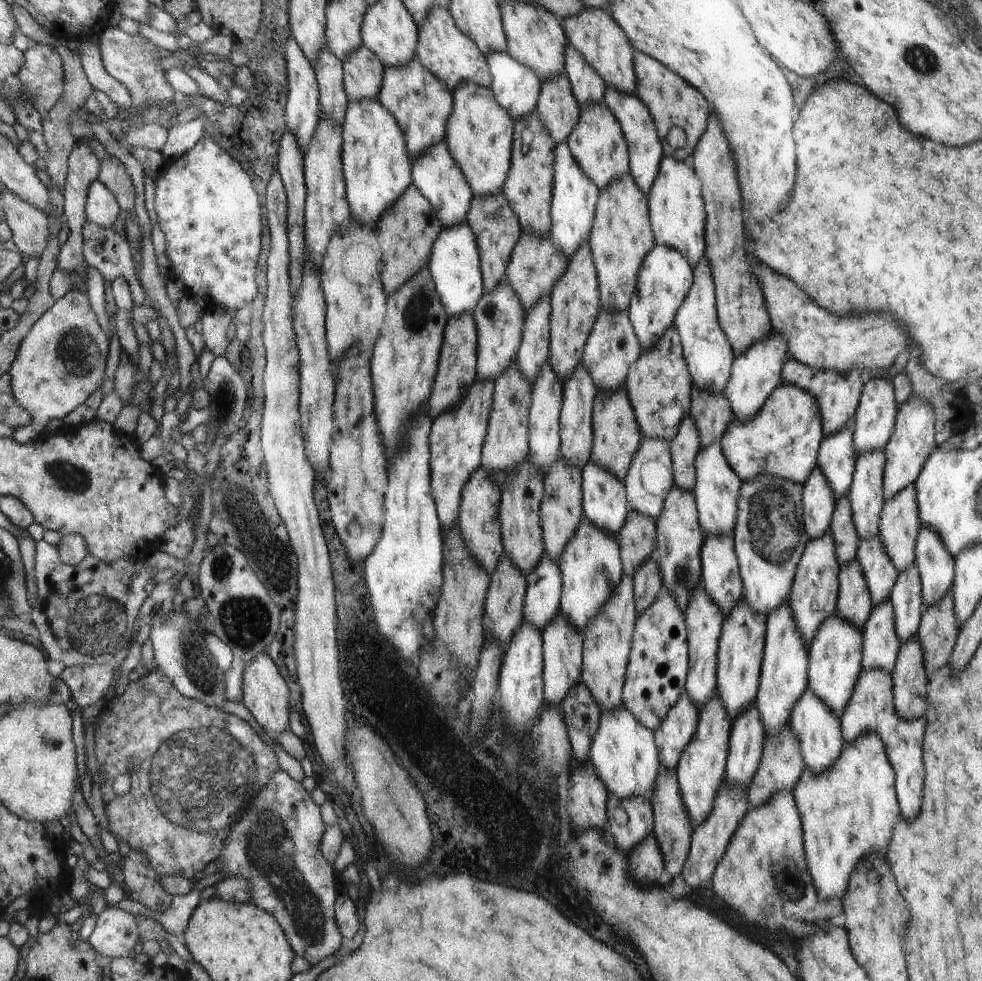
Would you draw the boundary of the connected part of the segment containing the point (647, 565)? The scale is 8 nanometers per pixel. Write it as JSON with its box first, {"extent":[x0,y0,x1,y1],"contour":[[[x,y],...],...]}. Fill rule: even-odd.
{"extent":[633,557,663,613],"contour":[[[652,557],[643,562],[643,565],[633,574],[635,581],[635,609],[638,613],[645,611],[659,596],[663,590],[663,576]]]}

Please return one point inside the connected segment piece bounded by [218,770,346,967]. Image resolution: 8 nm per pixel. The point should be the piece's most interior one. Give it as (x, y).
(277, 843)

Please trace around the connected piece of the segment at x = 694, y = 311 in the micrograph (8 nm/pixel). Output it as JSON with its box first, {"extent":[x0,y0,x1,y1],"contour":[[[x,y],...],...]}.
{"extent":[673,254,734,393],"contour":[[[704,254],[704,260],[694,268],[694,282],[686,298],[676,311],[673,325],[682,339],[683,357],[694,380],[694,387],[723,393],[731,376],[734,362],[734,347],[724,334],[718,317],[718,303],[715,295],[715,279],[711,263]]]}

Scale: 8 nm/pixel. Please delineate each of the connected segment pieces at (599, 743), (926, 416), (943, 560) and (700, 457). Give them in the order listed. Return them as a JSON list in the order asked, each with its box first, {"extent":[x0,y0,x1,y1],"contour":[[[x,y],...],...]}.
[{"extent":[588,706,660,798],"contour":[[[623,706],[620,709],[608,709],[601,712],[596,734],[588,753],[592,770],[605,782],[609,794],[618,798],[654,796],[654,788],[660,773],[659,749],[655,742],[655,733],[639,721]]]},{"extent":[883,394,940,499],"contour":[[[913,394],[900,405],[894,434],[883,450],[887,457],[886,468],[883,472],[883,493],[886,495],[886,499],[896,497],[906,487],[914,485],[928,455],[934,452],[940,443],[936,439],[938,435],[939,431],[934,426],[934,407],[930,402]]]},{"extent":[915,527,955,607],"contour":[[[924,527],[915,545],[915,565],[921,578],[924,607],[936,605],[954,584],[955,557],[935,531]]]},{"extent":[693,441,743,535],"contour":[[[720,441],[701,447],[695,458],[695,483],[693,493],[698,510],[699,525],[706,535],[732,535],[739,512],[740,487],[743,479],[732,470]]]}]

